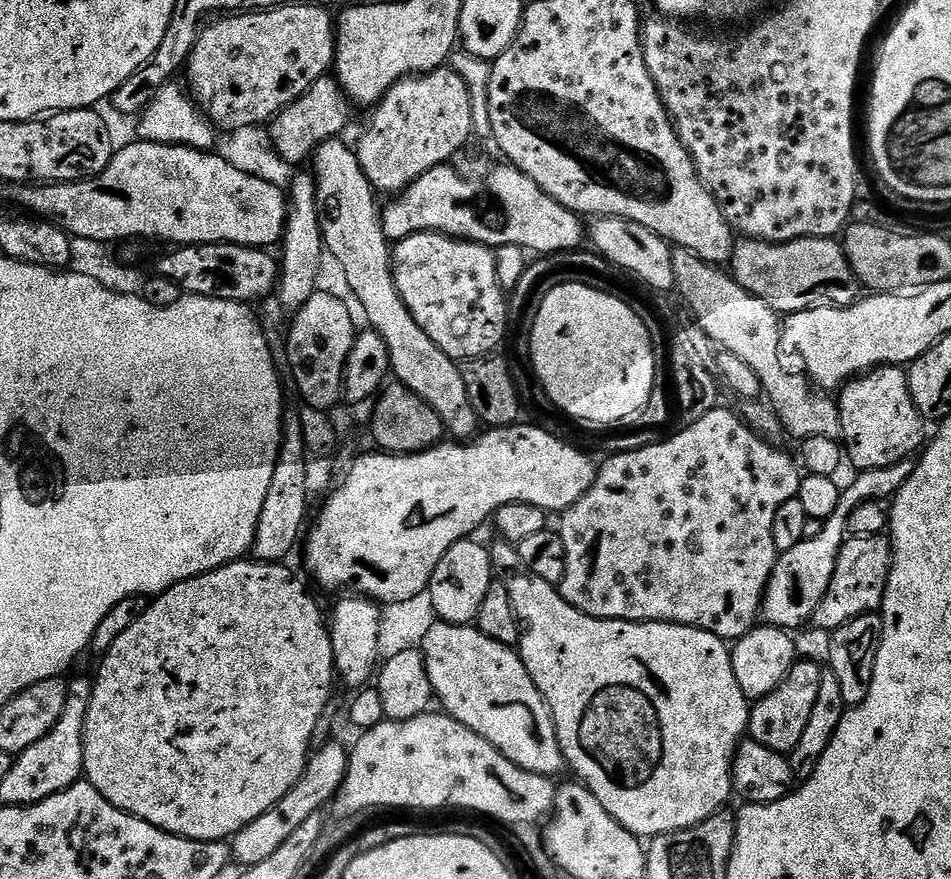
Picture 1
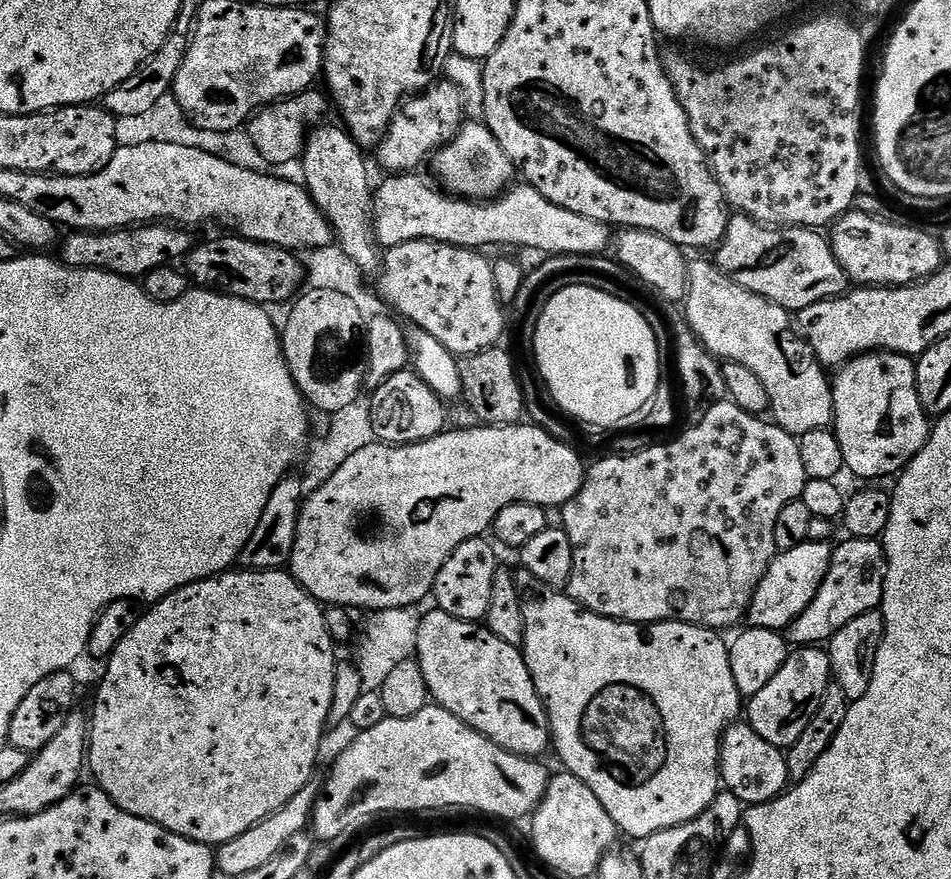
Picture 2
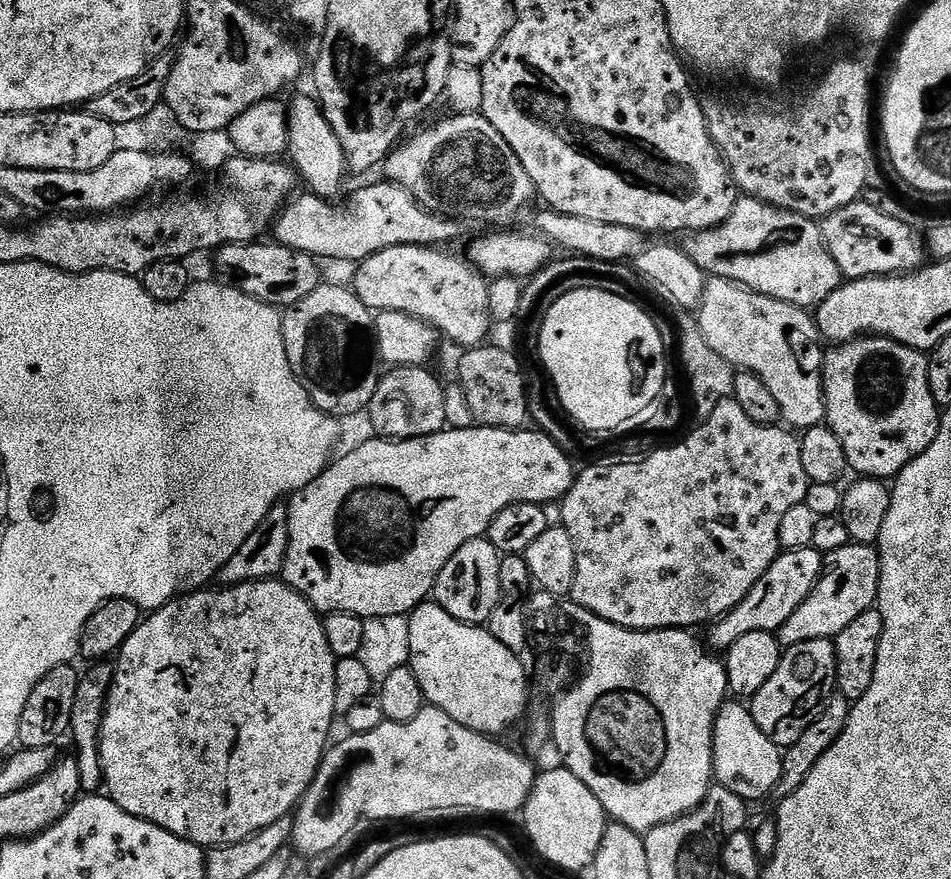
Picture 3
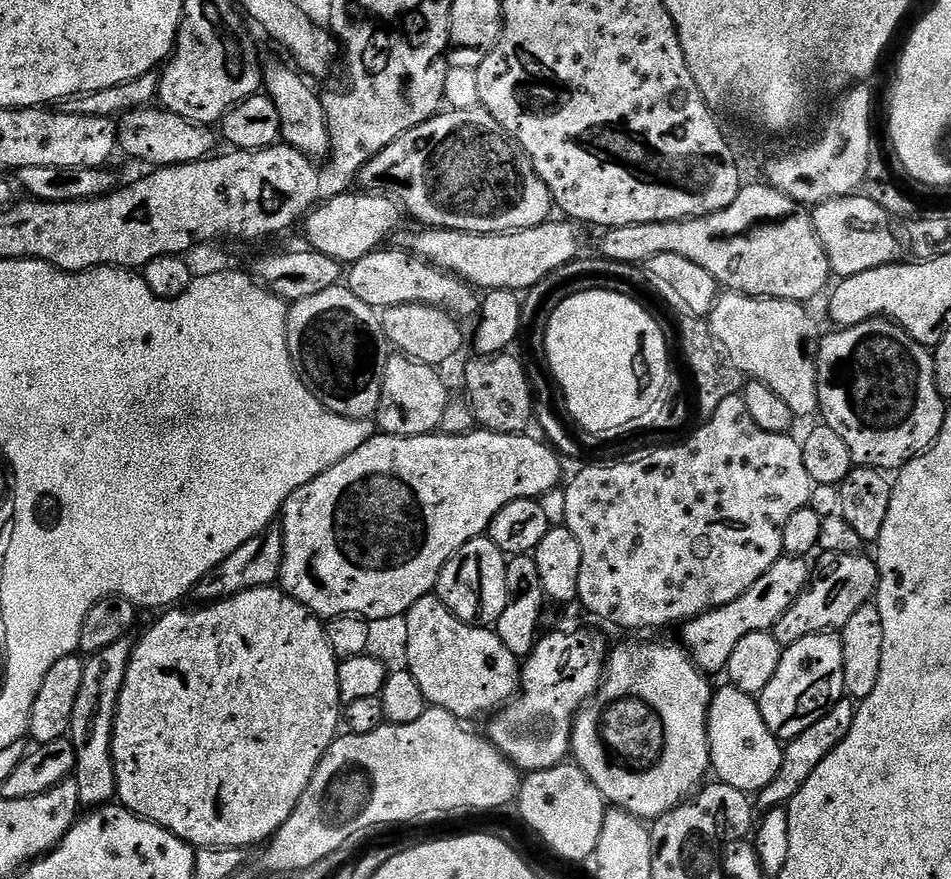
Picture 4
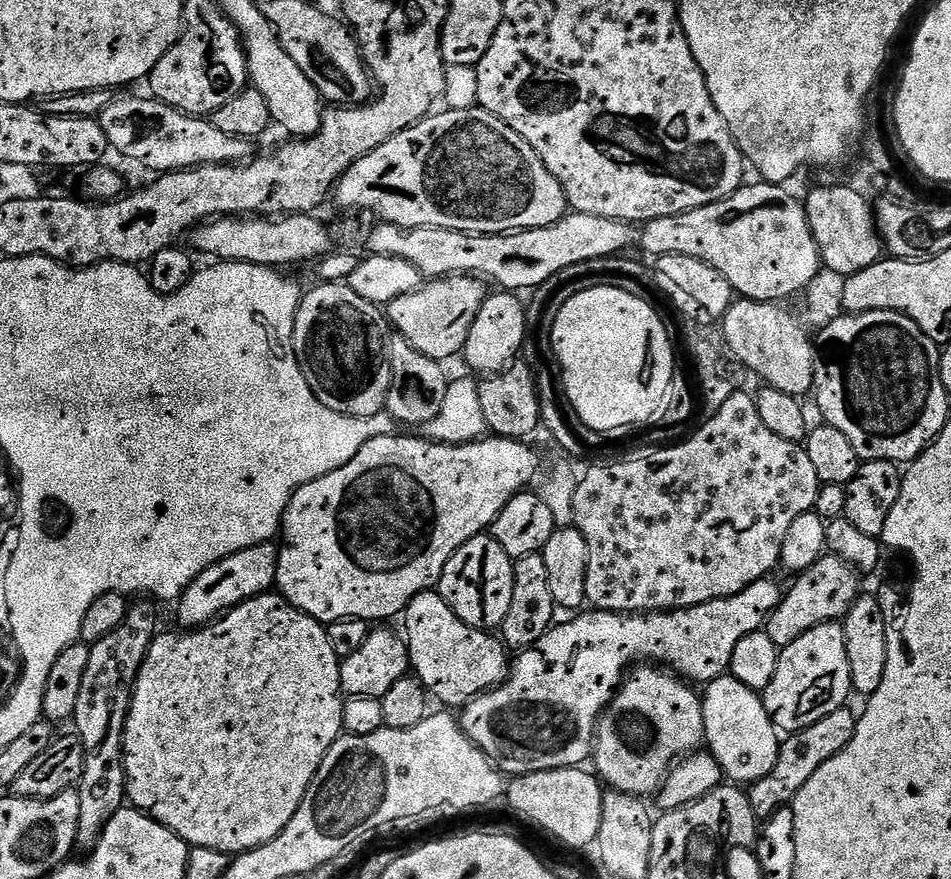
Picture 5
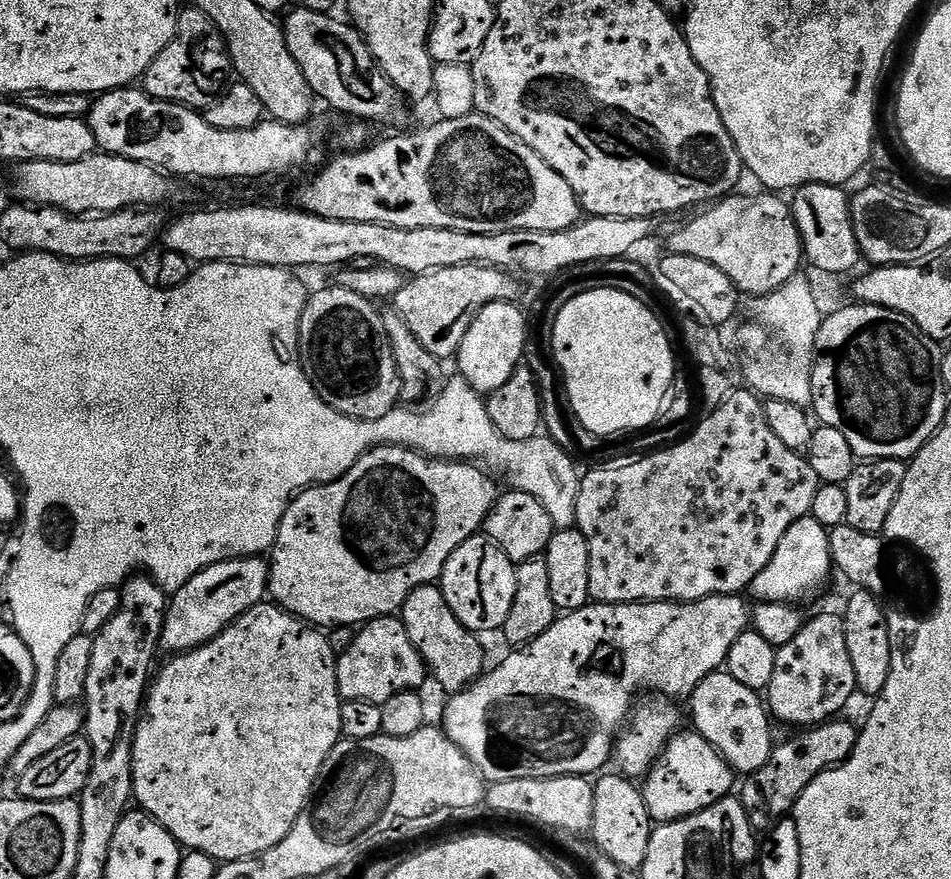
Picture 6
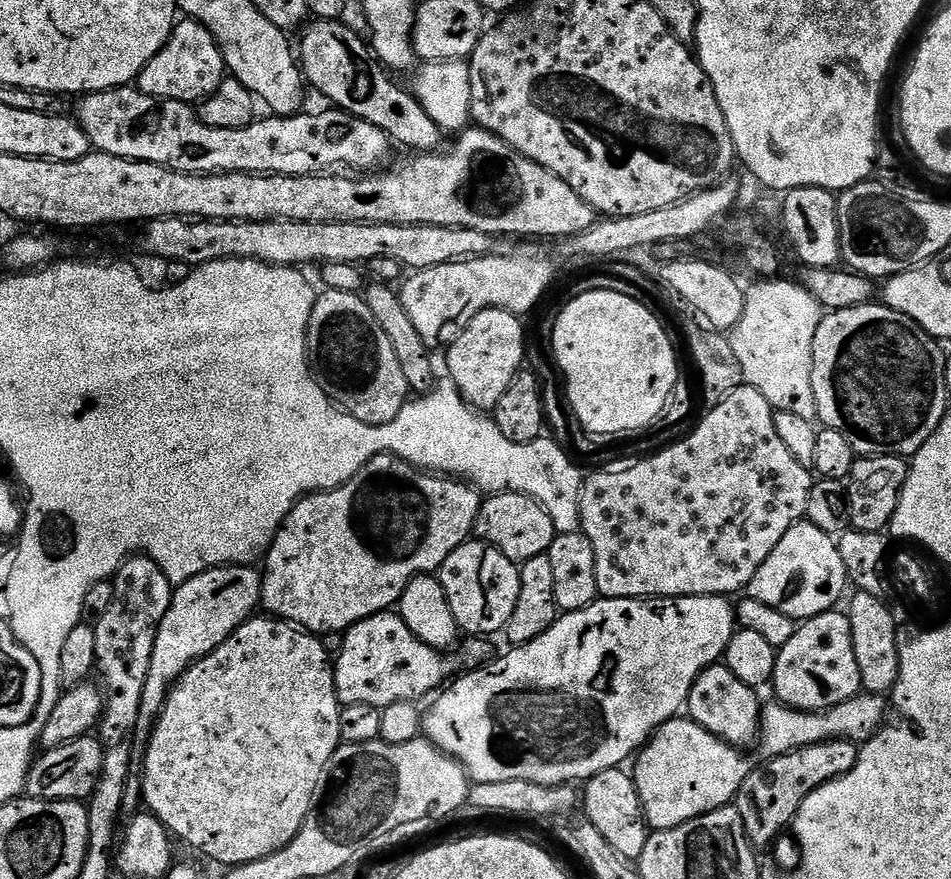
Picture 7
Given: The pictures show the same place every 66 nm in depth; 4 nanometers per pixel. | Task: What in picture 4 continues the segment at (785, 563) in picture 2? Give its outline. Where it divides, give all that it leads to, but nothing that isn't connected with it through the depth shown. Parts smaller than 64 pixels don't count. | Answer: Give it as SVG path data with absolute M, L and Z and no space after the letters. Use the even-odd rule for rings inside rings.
M785 554L774 562L774 566L770 566L770 570L766 570L766 574L762 574L762 578L758 578L758 582L754 582L754 586L750 586L750 590L746 590L746 594L742 594L742 598L687 621L682 628L682 644L697 668L705 674L723 673L730 662L730 654L734 654L734 646L738 646L746 634L771 632L778 618L794 606L798 594L802 594L807 586L810 579L808 562L799 556Z

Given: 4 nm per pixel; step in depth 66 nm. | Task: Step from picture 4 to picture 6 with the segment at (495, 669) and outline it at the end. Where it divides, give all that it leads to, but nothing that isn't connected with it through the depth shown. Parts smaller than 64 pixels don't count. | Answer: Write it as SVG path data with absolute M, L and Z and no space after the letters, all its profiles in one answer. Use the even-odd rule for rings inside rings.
M423 584L410 594L410 598L406 598L402 619L406 634L410 634L410 642L414 642L418 654L424 659L431 679L433 676L448 694L463 692L484 675L486 665L481 637L454 618L454 610L446 606L446 598L436 584Z

